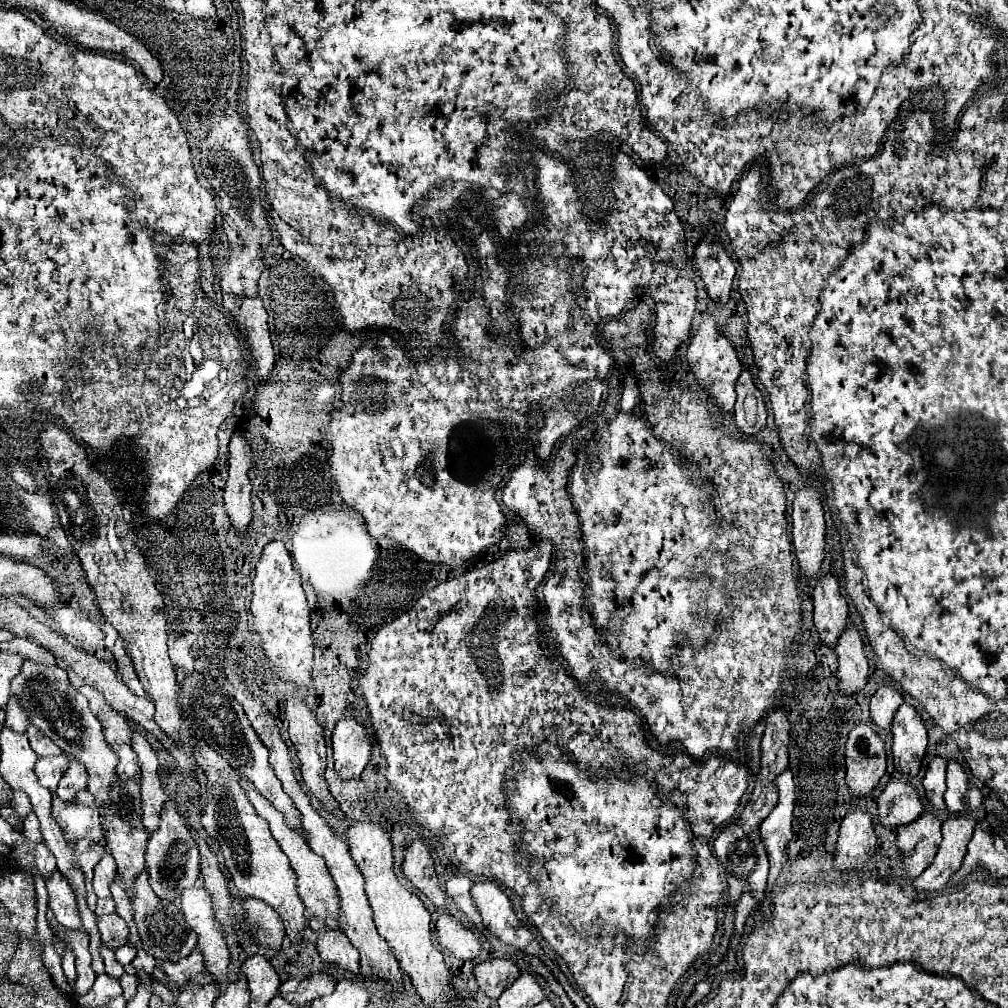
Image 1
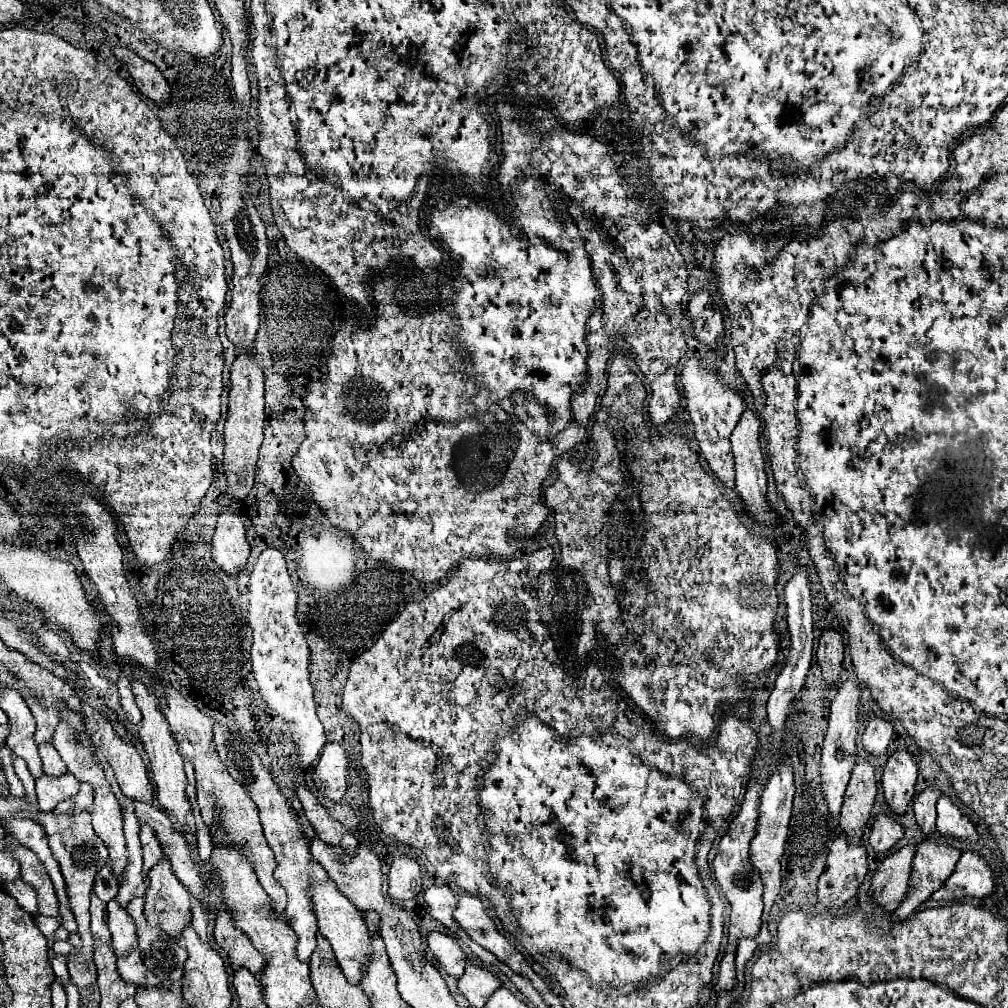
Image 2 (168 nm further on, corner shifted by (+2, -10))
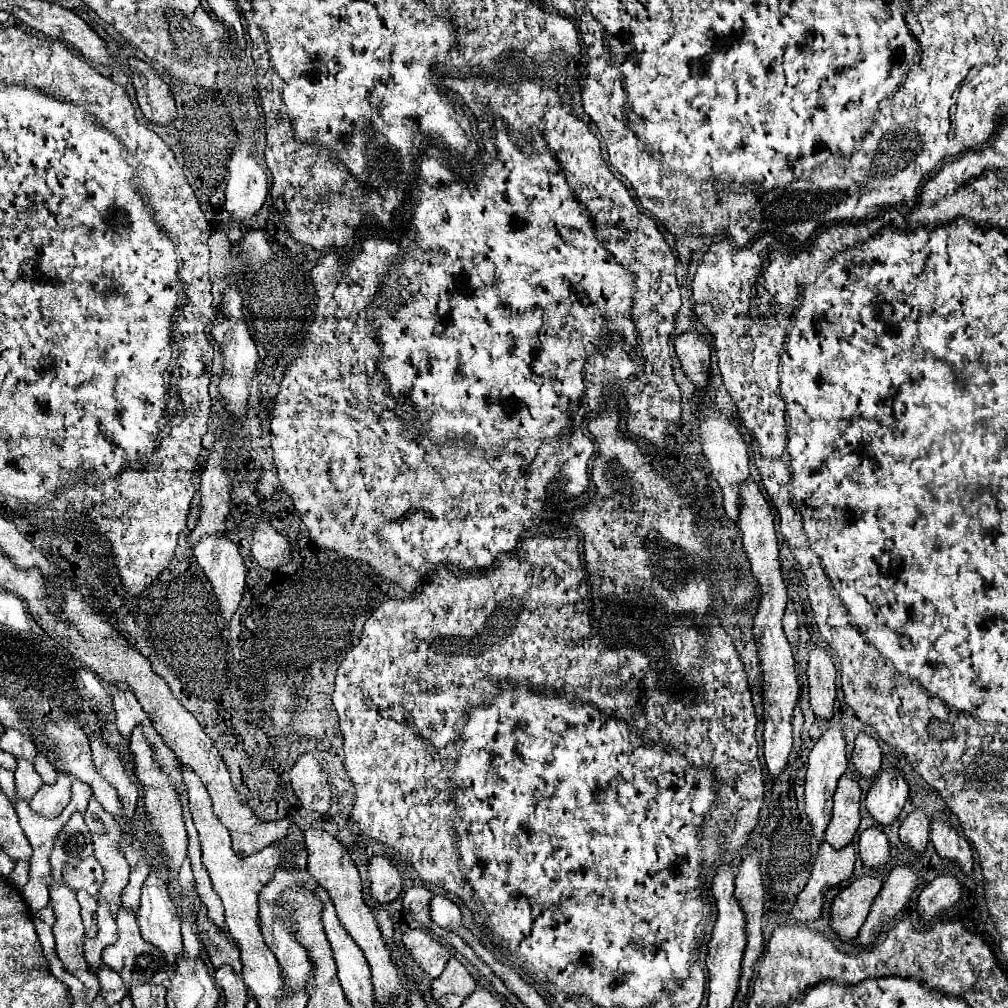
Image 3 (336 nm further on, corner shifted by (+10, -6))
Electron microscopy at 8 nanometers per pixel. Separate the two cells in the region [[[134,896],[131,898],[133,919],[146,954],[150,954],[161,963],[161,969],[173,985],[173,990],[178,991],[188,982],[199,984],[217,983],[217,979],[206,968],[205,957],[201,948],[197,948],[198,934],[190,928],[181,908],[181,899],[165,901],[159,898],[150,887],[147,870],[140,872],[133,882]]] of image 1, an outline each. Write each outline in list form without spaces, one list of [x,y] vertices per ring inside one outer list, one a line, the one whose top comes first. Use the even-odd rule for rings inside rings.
[[[147,870],[140,872],[133,882],[134,896],[131,898],[133,919],[146,954],[150,954],[158,960],[178,962],[181,958],[190,955],[190,952],[197,947],[198,934],[190,928],[184,917],[181,908],[181,899],[165,901],[159,898],[152,887],[150,887]]]
[[[195,947],[190,955],[181,958],[178,962],[161,961],[161,969],[173,985],[173,990],[178,991],[182,985],[188,982],[199,982],[199,984],[217,983],[217,979],[206,968],[205,957],[201,948]]]

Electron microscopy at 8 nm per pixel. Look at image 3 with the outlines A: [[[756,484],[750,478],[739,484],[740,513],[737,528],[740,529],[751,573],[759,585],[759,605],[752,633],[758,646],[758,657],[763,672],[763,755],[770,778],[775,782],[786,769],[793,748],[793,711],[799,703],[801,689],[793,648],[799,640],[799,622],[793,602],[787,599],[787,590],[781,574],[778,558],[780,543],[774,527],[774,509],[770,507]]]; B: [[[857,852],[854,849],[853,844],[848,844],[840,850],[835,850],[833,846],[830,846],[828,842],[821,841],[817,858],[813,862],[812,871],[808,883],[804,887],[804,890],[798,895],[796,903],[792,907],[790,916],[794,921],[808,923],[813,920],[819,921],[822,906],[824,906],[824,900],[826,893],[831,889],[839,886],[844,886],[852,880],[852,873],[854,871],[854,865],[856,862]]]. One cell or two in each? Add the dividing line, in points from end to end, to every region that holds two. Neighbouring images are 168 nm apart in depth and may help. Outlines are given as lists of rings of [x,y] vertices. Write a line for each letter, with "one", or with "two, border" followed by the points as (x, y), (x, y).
A: two, border (789, 601), (786, 604), (781, 623), (787, 640), (792, 647)
B: one

